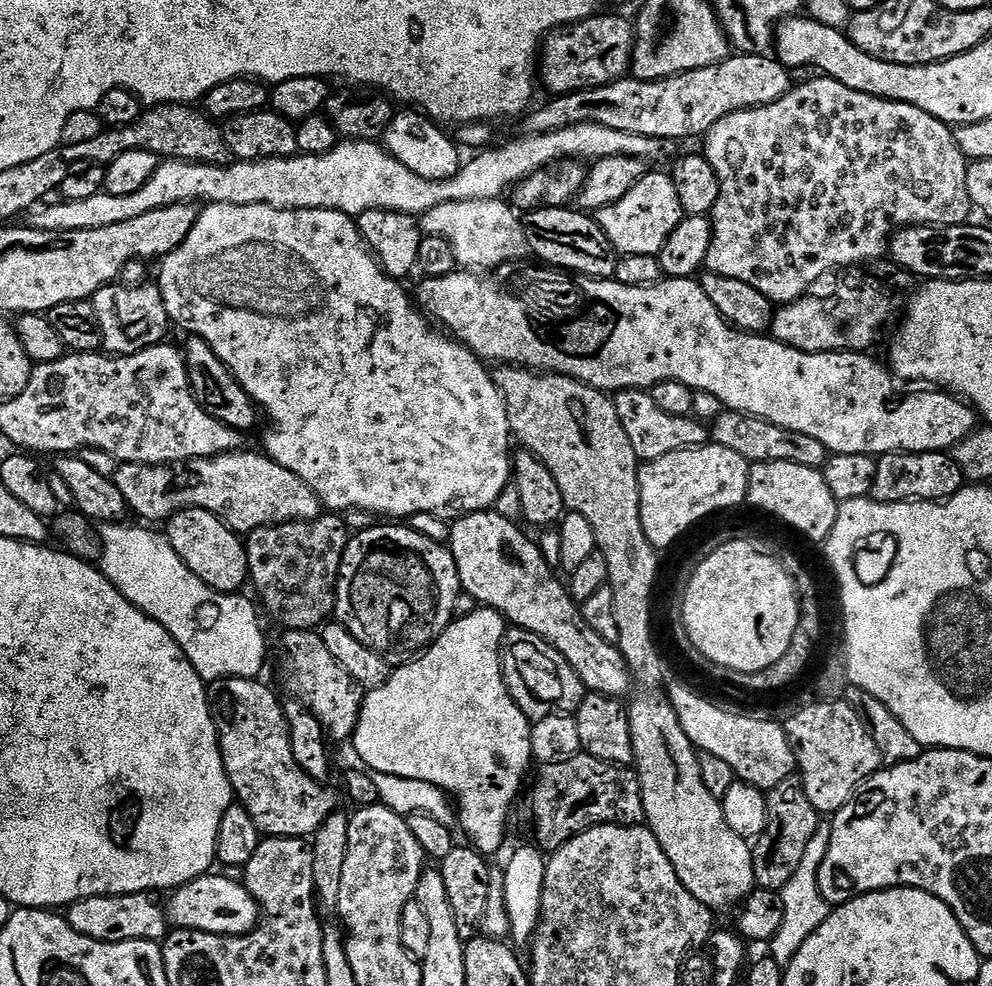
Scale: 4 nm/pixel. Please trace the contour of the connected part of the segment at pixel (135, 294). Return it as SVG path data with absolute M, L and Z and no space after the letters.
M113 282L98 289L90 297L94 306L94 314L98 314L98 326L104 339L102 348L105 353L113 356L129 356L138 354L155 344L165 343L164 336L170 329L170 321L166 314L164 299L155 283L145 282L136 287L128 287Z

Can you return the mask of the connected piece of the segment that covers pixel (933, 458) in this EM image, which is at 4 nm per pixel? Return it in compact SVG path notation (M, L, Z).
M888 452L876 461L876 474L871 499L880 504L910 504L922 500L939 502L949 500L958 490L966 486L966 481L958 462L948 452Z

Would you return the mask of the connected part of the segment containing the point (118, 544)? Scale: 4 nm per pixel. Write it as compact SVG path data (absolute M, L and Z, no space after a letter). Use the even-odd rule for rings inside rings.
M108 522L99 529L104 553L98 561L104 577L116 587L136 608L141 608L150 618L157 620L178 642L185 658L192 663L194 670L205 682L227 680L233 676L250 680L259 677L264 668L264 632L260 629L260 616L257 605L244 597L244 594L216 592L202 578L198 578L182 562L182 558L170 546L167 535L151 532L151 527L135 528L129 522Z

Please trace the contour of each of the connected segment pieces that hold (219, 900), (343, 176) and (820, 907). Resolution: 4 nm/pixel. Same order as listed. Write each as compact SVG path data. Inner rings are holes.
M216 875L199 876L197 880L175 889L171 893L172 901L167 901L166 915L176 928L189 928L195 932L209 932L219 936L245 936L262 919L257 897L253 893L251 896L238 881Z
M579 124L578 126L570 126L562 130L554 130L547 132L541 136L535 134L526 134L522 136L522 140L512 140L509 144L504 144L501 148L497 146L489 146L483 150L477 151L476 156L472 161L461 163L458 174L454 174L454 178L446 178L442 182L434 182L426 178L418 178L418 174L414 174L410 170L406 170L406 166L402 166L402 162L398 162L392 155L388 153L379 143L371 140L349 140L345 139L343 142L336 145L334 150L330 150L321 156L306 156L297 154L294 156L287 156L286 158L274 158L273 160L236 160L223 164L192 164L189 160L169 160L165 159L163 162L157 163L154 174L150 178L150 182L146 182L146 186L142 186L142 190L134 190L134 194L110 194L109 192L102 191L94 194L94 198L82 198L82 202L74 202L73 200L64 200L60 204L49 203L49 208L41 207L39 211L31 217L31 227L41 228L47 232L69 232L70 230L98 230L102 226L115 226L117 222L130 222L130 218L138 218L138 214L150 214L150 210L158 210L166 206L174 206L175 204L196 204L204 200L208 204L237 204L238 206L254 206L255 204L265 204L266 206L274 206L275 208L321 208L322 210L338 210L347 216L358 218L364 212L372 210L382 210L383 212L405 212L409 218L419 217L421 214L434 210L434 206L442 206L442 202L466 202L467 200L499 200L509 190L515 189L517 184L521 184L525 178L530 174L534 174L538 170L542 170L547 164L555 164L558 160L579 160L581 162L595 162L602 158L614 158L615 156L633 156L645 162L651 162L655 156L660 156L666 148L665 141L655 140L654 138L646 138L642 134L626 134L622 130L610 130L610 126L602 126L601 124Z
M821 822L818 830L814 830L814 838L810 838L810 843L806 846L806 855L803 856L798 870L794 870L794 878L790 878L790 882L779 889L782 906L786 906L786 910L782 917L782 926L778 926L778 934L774 934L770 941L770 956L781 966L792 961L794 954L802 950L802 942L806 942L806 938L810 938L810 934L814 934L814 930L818 930L818 926L822 926L822 922L826 922L828 917L830 905L826 898L822 898L822 890L818 886L818 870L822 866L822 858L826 858L831 833L831 823Z

